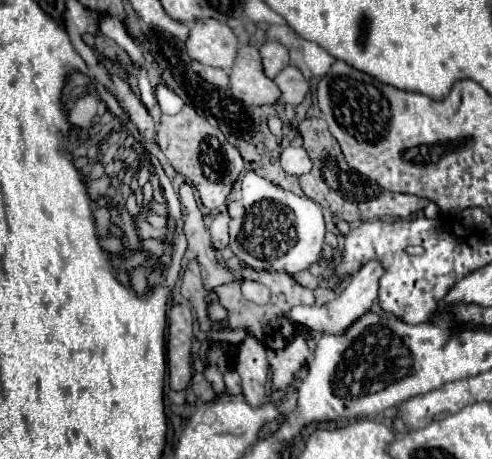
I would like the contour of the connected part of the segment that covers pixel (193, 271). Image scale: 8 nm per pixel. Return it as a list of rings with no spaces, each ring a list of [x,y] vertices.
[[[189,263],[185,269],[185,277],[183,277],[183,285],[181,285],[181,295],[185,299],[189,299],[197,311],[197,321],[201,325],[203,331],[209,331],[213,327],[213,321],[207,313],[207,295],[209,289],[205,289],[201,275],[199,275],[199,265],[197,263]]]

